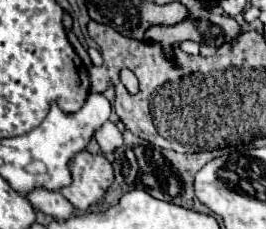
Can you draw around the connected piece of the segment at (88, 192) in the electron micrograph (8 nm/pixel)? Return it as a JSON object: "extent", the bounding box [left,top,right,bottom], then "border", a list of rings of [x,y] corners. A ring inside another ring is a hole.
{"extent":[61,151,115,211],"border":[[[81,151],[73,159],[71,175],[73,183],[63,187],[61,193],[79,211],[87,211],[93,203],[97,203],[115,181],[111,161],[105,155],[91,155],[87,151]]]}

